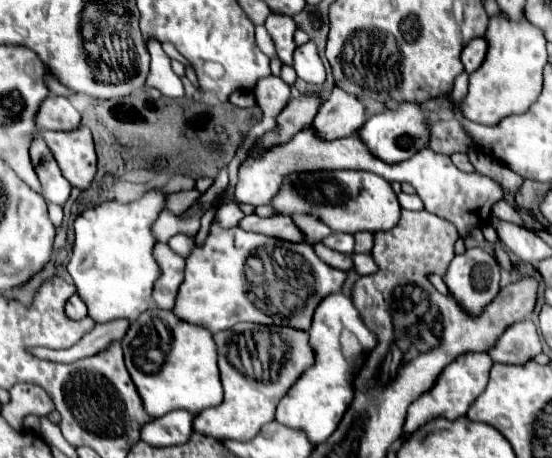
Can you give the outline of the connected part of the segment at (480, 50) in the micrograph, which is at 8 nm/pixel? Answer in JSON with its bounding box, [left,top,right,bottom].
[461,38,487,72]

